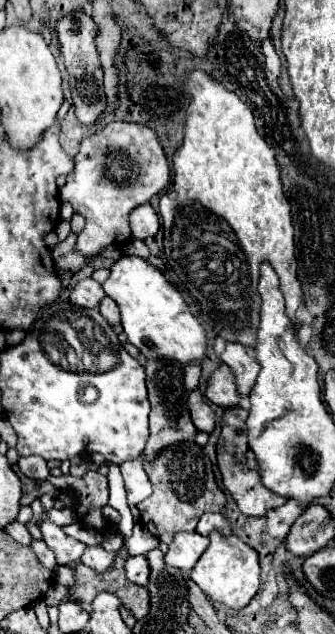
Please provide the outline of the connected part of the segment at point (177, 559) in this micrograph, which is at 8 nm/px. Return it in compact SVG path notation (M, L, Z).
M177 533L169 545L169 551L165 553L165 563L183 571L191 571L207 545L209 537L203 537L199 533Z

